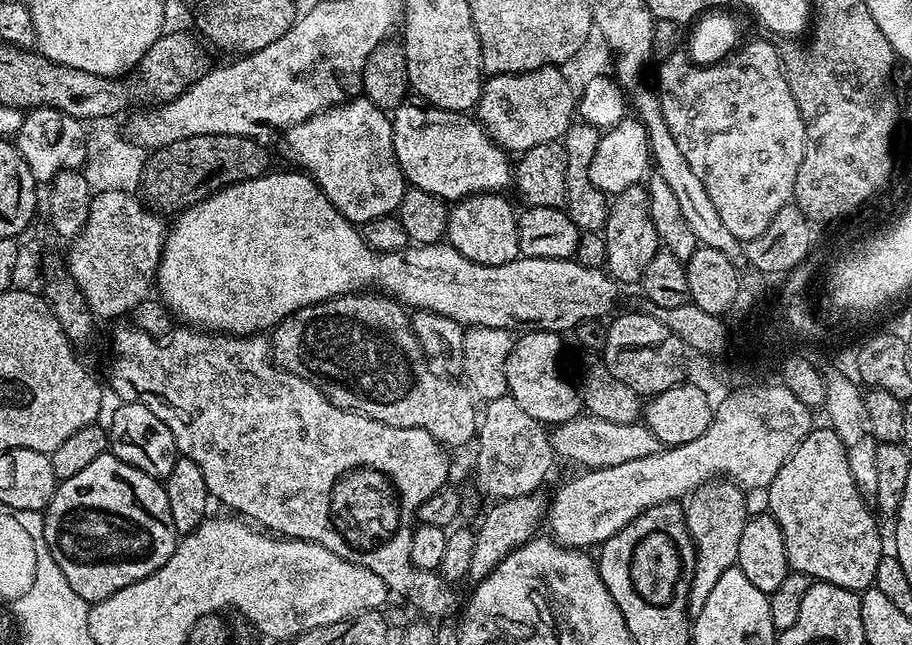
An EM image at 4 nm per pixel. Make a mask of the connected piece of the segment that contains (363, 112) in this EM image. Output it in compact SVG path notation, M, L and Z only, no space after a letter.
M353 98L331 108L323 108L318 114L300 124L293 124L283 133L284 148L297 169L303 170L316 181L316 185L330 198L330 202L347 220L363 226L379 216L395 213L406 187L404 175L394 154L394 146L380 137L380 127L386 124L386 116L381 108L374 106L367 98Z

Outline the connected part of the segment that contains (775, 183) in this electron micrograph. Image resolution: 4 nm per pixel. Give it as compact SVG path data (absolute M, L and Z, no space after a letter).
M752 40L744 46L720 63L706 66L693 63L684 54L670 54L659 61L660 73L654 84L661 102L662 118L678 150L686 158L690 170L702 180L723 225L741 242L758 238L758 234L770 226L774 214L793 199L792 191L804 153L802 114L784 77L779 47L768 40Z

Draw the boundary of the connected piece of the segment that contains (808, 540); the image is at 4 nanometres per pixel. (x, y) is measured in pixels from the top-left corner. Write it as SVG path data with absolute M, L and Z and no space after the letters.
M813 427L808 437L796 447L794 454L790 454L782 470L774 474L774 478L768 483L766 495L767 511L782 530L786 558L791 571L806 574L813 582L842 586L857 594L875 585L878 562L882 555L878 520L873 509L860 496L854 477L850 474L846 446L831 427Z

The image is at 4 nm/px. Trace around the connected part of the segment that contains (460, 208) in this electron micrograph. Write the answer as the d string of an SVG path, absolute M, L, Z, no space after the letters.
M478 192L457 200L447 209L447 243L456 248L470 262L486 266L502 266L520 256L516 237L517 213L503 200L503 195L494 192Z

